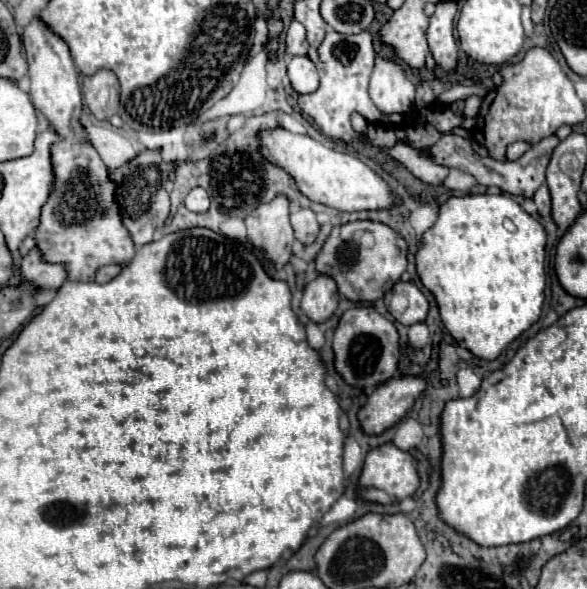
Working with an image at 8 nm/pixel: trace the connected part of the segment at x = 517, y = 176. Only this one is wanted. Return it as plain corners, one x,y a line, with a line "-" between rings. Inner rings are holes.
449,132
449,134
443,134
441,140
435,146
431,146
429,150
431,150
435,162
471,174
483,186
497,186
497,188
501,188
507,194
523,196
523,198
533,198
533,194
537,192
537,188
545,182
545,170
547,170
549,158
551,158
551,154
553,154
553,150
555,150
557,144
559,144
557,136
549,136
549,138
543,138
537,144
533,144
531,150
527,150
519,160
515,160
515,162
497,162
493,158
479,156
473,150
472,141
469,138

